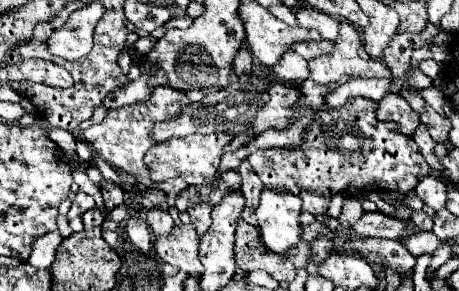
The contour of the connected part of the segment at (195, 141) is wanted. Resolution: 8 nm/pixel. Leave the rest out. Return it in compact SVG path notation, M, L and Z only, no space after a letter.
M215 132L215 134L209 134L209 136L189 134L185 138L169 138L167 142L151 148L151 152L147 152L147 156L145 156L147 166L151 168L151 180L155 184L159 184L159 182L165 182L167 178L179 176L187 184L193 184L193 186L209 184L217 176L223 148L229 142L231 142L231 136L227 132Z

